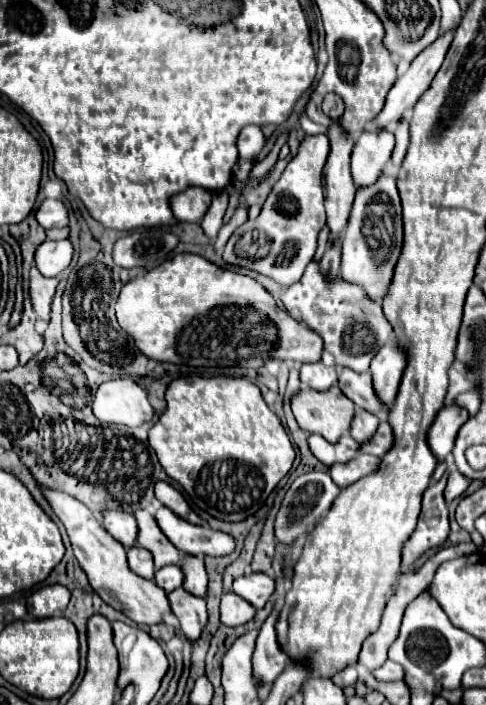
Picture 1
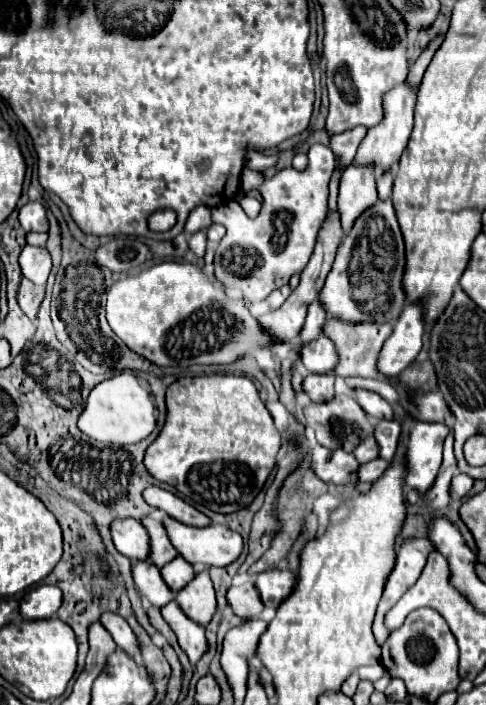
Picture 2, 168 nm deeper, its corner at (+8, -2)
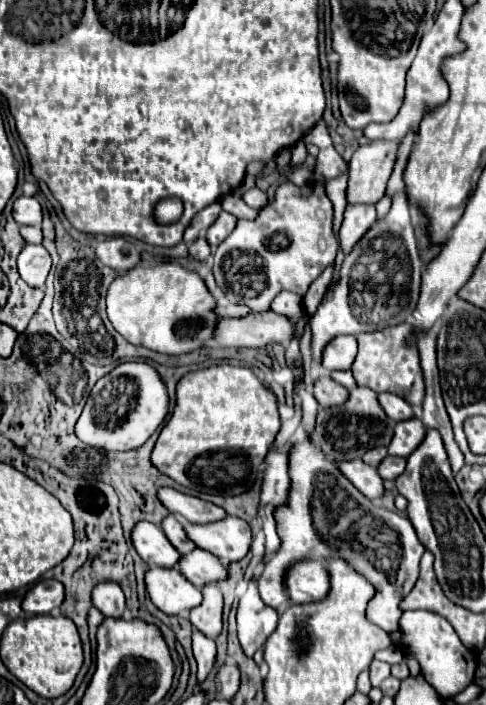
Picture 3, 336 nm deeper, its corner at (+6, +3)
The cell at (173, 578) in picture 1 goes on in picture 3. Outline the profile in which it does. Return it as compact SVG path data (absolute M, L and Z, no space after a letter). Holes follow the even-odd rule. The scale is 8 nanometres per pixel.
M200 548L182 556L182 562L178 562L176 568L198 588L218 584L220 580L228 578L228 568L222 564L222 560Z

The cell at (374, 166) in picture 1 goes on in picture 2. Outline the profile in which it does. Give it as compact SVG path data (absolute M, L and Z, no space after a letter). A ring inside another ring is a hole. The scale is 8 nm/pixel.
M350 163L340 177L340 193L338 193L338 213L342 221L342 229L348 231L356 221L360 211L372 207L378 201L376 193L376 177L370 165Z

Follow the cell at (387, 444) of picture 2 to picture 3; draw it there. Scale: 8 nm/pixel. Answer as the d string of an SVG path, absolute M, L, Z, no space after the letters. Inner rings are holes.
M418 418L398 422L394 428L394 438L388 446L388 454L406 458L420 446L424 436L426 436L426 428Z

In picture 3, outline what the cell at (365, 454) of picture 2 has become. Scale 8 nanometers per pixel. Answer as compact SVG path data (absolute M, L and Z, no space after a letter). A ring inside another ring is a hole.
M380 446L378 450L370 450L370 452L366 452L366 454L364 454L364 462L376 468L376 466L386 458L386 454L388 454L388 452L386 452L386 448L382 448L382 446Z

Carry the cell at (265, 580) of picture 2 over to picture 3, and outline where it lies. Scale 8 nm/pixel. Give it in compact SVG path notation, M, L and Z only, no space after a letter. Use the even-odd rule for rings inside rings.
M306 560L294 564L286 576L286 588L292 604L320 602L330 592L330 574L324 560Z

